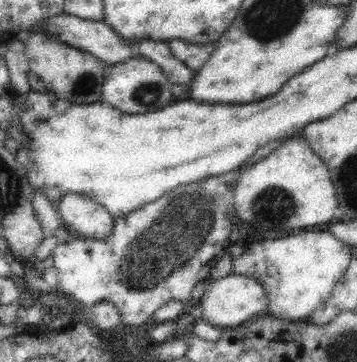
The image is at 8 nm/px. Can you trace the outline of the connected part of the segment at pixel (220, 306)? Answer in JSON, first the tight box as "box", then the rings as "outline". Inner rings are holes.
{"box":[201,272,267,328],"outline":[[[231,272],[225,277],[212,281],[207,295],[201,297],[202,319],[211,325],[222,328],[232,328],[247,322],[251,318],[266,314],[267,300],[264,287],[254,277],[237,275]]]}

